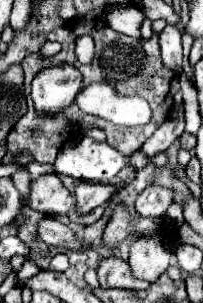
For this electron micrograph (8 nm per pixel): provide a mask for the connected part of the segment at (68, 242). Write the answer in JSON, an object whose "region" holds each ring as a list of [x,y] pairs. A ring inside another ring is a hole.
{"region":[[[44,214],[42,220],[38,222],[38,236],[50,244],[50,246],[58,246],[58,248],[64,248],[64,250],[80,250],[82,248],[82,242],[74,238],[74,232],[58,222],[54,216],[48,216]]]}

